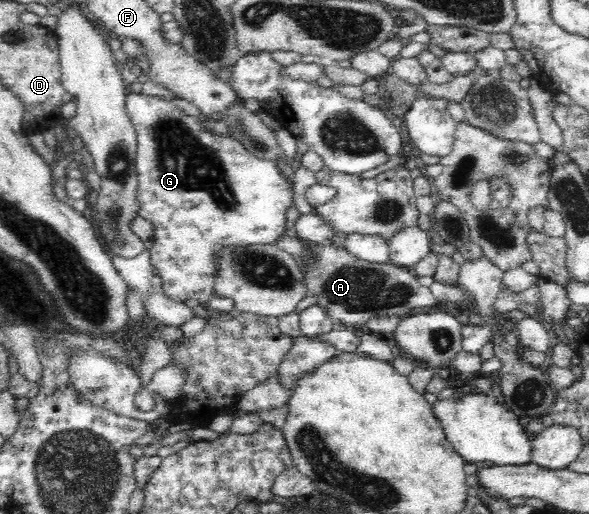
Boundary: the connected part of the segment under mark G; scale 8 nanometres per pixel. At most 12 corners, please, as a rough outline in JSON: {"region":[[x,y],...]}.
{"region":[[128,90],[162,291],[206,307],[219,245],[273,244],[275,162]]}

